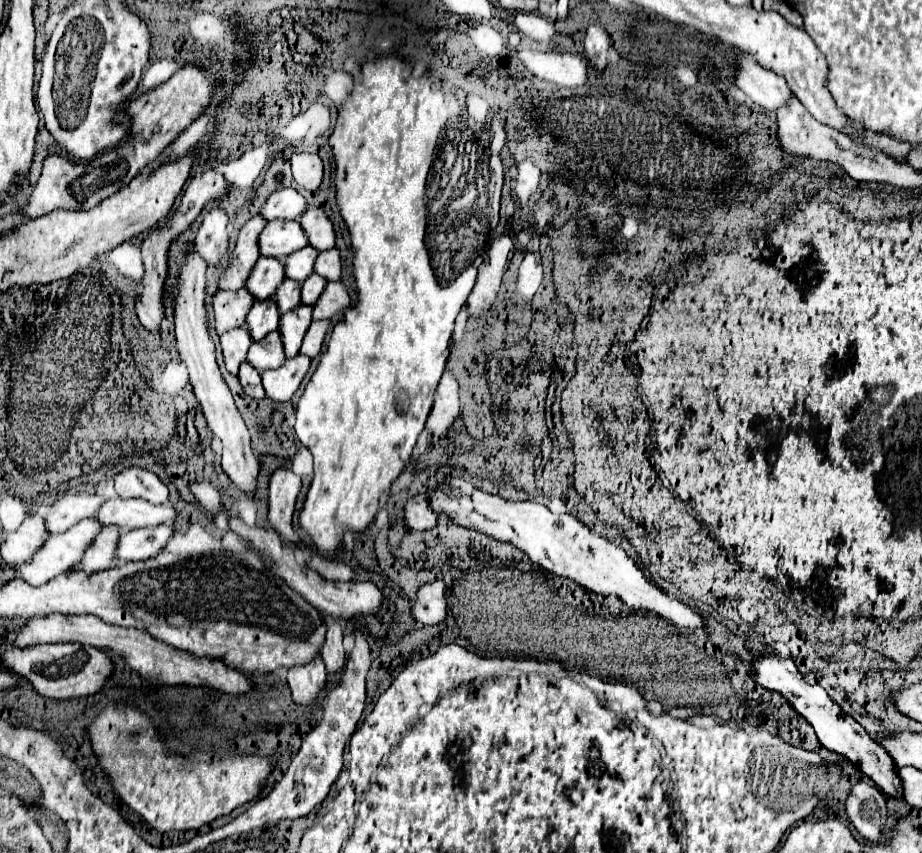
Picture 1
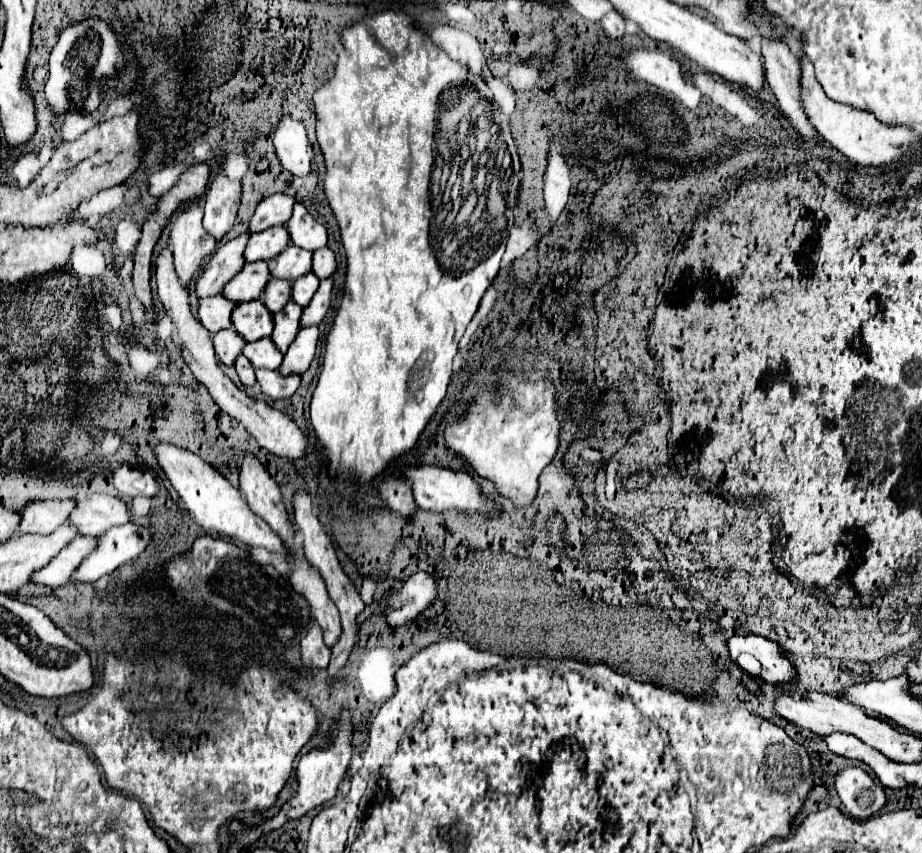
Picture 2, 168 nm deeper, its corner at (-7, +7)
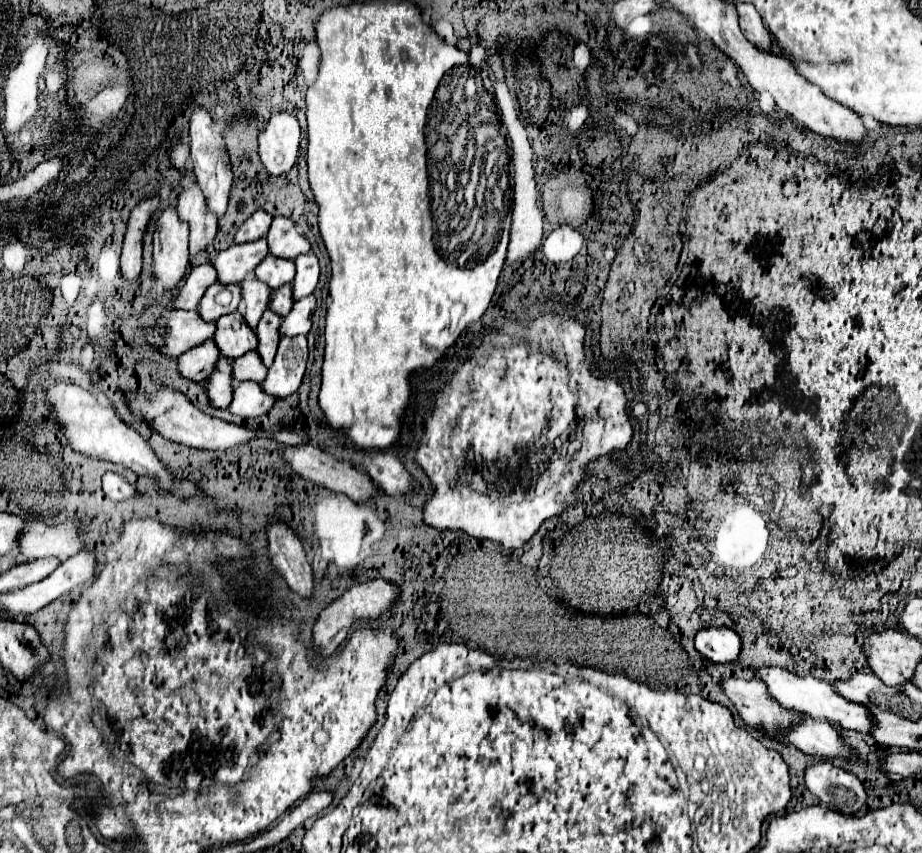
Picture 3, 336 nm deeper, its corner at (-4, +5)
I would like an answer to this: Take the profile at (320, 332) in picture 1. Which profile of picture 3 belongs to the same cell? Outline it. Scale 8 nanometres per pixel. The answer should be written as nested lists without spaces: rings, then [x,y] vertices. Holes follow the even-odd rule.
[[[281,337],[273,365],[269,367],[267,379],[261,383],[265,393],[275,397],[287,397],[301,385],[307,365],[307,337]]]

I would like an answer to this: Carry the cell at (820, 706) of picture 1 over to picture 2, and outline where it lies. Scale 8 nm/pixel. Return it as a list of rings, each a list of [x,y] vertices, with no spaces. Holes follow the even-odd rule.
[[[732,635],[726,641],[730,659],[748,675],[758,675],[766,683],[786,685],[796,677],[792,663],[784,657],[778,643],[758,635]]]

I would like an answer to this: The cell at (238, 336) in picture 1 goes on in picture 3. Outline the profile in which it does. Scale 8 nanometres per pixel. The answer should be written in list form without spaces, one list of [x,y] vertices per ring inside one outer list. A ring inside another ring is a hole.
[[[209,339],[207,343],[201,343],[179,357],[179,371],[187,379],[205,381],[207,375],[211,375],[215,369],[219,357],[219,347],[215,347],[215,341]]]

